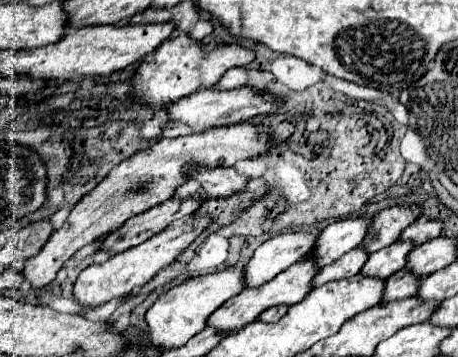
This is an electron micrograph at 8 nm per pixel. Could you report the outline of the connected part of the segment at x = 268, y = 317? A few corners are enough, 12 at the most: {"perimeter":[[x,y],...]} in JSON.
{"perimeter":[[287,305],[263,311],[257,321],[275,323],[287,313]]}

